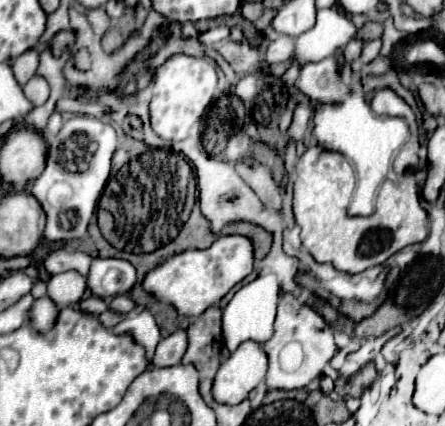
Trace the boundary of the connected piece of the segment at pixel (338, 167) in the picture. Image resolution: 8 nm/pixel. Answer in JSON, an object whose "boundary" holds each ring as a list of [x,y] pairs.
{"boundary":[[[387,87],[375,91],[371,99],[371,109],[377,115],[405,119],[411,131],[409,143],[405,143],[405,149],[397,155],[393,163],[395,179],[387,179],[387,183],[383,183],[383,191],[379,191],[377,209],[373,215],[369,217],[349,215],[349,205],[357,187],[357,171],[355,165],[349,159],[345,159],[341,153],[327,151],[321,145],[309,145],[295,163],[297,179],[295,179],[293,211],[295,211],[295,221],[301,227],[303,247],[313,255],[315,261],[331,263],[337,271],[343,273],[361,273],[373,265],[381,265],[399,249],[413,243],[421,243],[429,233],[427,211],[419,203],[419,191],[413,177],[419,163],[417,157],[419,139],[417,139],[417,123],[413,109],[395,91]]]}

